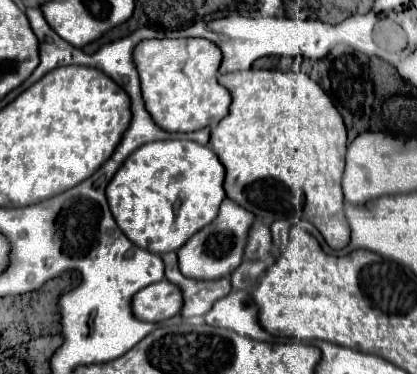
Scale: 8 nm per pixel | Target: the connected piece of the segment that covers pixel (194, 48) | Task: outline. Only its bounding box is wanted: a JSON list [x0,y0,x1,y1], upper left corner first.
[134,38,230,133]

